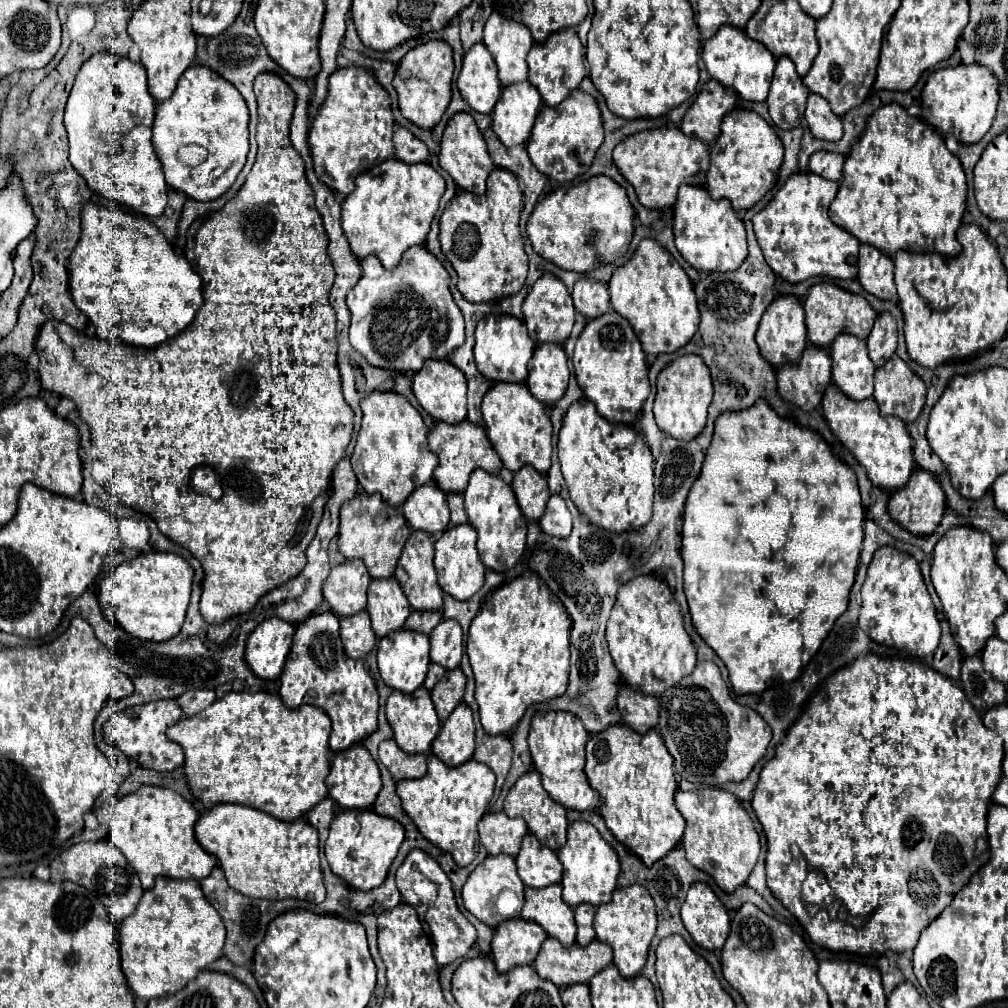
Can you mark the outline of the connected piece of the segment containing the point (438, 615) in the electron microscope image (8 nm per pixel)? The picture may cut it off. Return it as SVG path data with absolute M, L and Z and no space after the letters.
M412 610L412 614L404 622L404 630L430 634L440 620L442 620L442 612L418 612L418 610Z

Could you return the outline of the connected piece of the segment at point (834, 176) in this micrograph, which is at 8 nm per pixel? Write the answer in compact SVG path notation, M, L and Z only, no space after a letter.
M814 152L810 156L810 172L840 182L842 180L842 168L844 168L844 156L836 152Z

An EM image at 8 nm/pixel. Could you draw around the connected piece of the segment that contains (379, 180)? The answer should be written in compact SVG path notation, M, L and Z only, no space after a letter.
M390 158L370 168L368 172L362 172L356 178L356 190L348 194L346 200L342 202L342 230L350 244L350 250L360 260L364 260L366 256L376 256L384 268L388 270L396 268L396 264L400 264L404 250L416 244L424 244L442 194L444 194L444 178L426 162L404 164L396 158Z

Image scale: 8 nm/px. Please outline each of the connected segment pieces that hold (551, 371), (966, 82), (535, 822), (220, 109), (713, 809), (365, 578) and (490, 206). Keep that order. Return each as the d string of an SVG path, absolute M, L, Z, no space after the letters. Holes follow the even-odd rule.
M540 344L528 364L528 388L536 400L554 404L568 388L568 358L560 344Z
M980 64L956 66L934 72L922 92L922 118L940 130L942 134L952 134L960 144L976 144L990 130L998 106L998 80L996 76Z
M530 770L526 774L522 774L516 784L510 788L506 800L504 800L504 812L510 818L524 818L524 822L528 824L530 832L546 846L550 846L552 850L560 850L566 844L566 830L568 830L568 820L566 820L566 810L556 804L548 792L542 786L540 774L536 770Z
M190 66L180 76L172 98L158 104L152 132L154 150L164 166L166 182L174 190L180 190L200 202L220 198L234 184L236 176L244 168L250 148L248 108L244 98L240 92L236 92L236 88L232 88L232 84L204 66ZM188 144L196 144L208 150L208 156L202 164L186 166L178 160L178 150Z
M700 788L690 792L678 790L674 800L676 808L686 820L682 848L686 850L688 862L708 872L724 892L734 892L740 884L748 880L760 854L760 838L754 828L754 822L750 820L742 804L736 800L736 796L724 790L716 788Z
M346 560L330 570L322 584L322 594L330 610L338 616L350 616L366 608L366 590L372 582L362 560Z
M494 168L488 176L488 188L484 196L464 196L460 192L448 208L440 216L440 244L442 252L454 266L458 274L458 290L468 302L492 302L492 300L502 300L504 296L512 296L520 292L524 286L526 274L528 274L528 256L524 252L524 240L518 228L520 222L520 212L522 212L522 192L518 186L516 176L512 172Z

